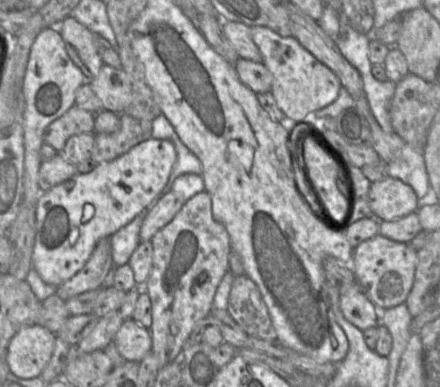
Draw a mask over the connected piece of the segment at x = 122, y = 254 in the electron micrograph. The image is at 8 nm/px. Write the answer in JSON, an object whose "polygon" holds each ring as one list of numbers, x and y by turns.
{"polygon":[[161,192,149,207,138,214,127,225,120,228,116,233,110,236,114,268,128,263,132,253,140,242,139,232,145,216,163,194,164,192]]}

